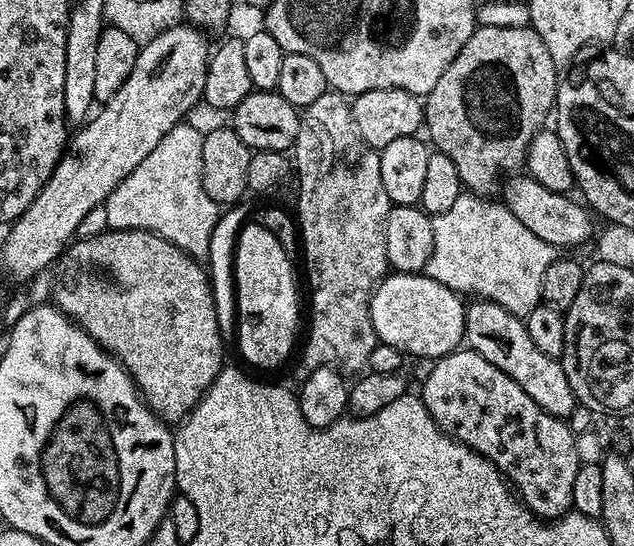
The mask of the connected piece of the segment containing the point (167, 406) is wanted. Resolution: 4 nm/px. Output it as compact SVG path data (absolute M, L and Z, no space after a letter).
M109 229L94 237L82 237L66 245L65 250L62 251L51 269L51 273L54 273L54 299L52 298L52 300L55 302L56 308L60 309L73 324L80 325L89 334L92 341L97 342L110 357L114 357L124 367L125 372L133 378L133 383L137 386L137 392L143 398L145 404L166 423L184 421L192 413L194 407L199 404L202 397L208 393L211 383L221 374L222 368L226 364L225 352L227 352L227 346L221 341L220 337L210 274L204 268L201 270L197 265L200 264L189 254L172 245L167 239L163 239L154 233L148 233L146 229Z

